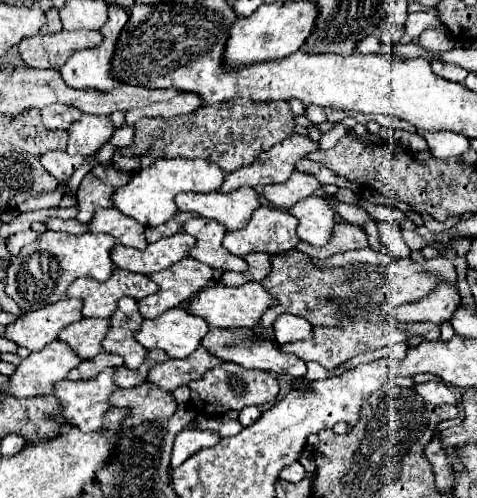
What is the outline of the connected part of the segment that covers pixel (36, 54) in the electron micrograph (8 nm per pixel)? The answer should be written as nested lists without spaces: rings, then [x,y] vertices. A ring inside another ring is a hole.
[[[58,31],[54,35],[32,35],[18,43],[20,59],[36,69],[60,69],[68,55],[76,49],[96,47],[100,43],[98,31]]]

